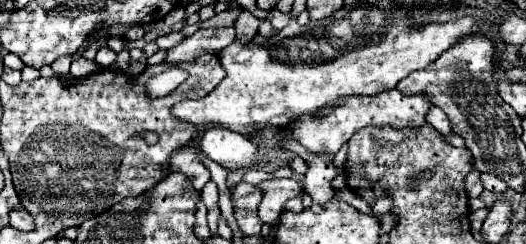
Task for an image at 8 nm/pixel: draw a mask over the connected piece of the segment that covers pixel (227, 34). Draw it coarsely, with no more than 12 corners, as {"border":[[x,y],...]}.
{"border":[[234,25],[198,29],[168,51],[166,63],[218,55],[234,41]]}

